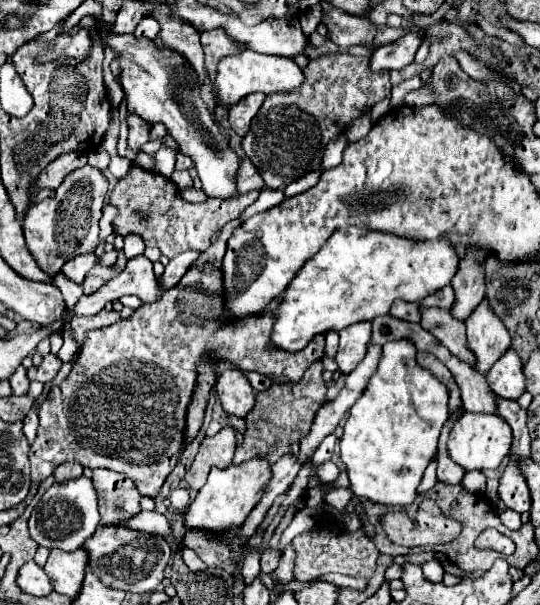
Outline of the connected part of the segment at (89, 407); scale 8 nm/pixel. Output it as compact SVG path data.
M192 266L184 278L212 278L212 294L204 294L200 290L194 290L194 288L182 288L182 284L166 290L162 294L160 300L152 302L152 304L142 304L138 310L134 310L134 314L128 318L128 320L118 320L116 324L110 324L110 326L104 326L104 328L96 328L96 330L90 330L82 342L82 346L78 348L76 352L76 358L74 358L74 364L72 364L72 370L70 374L58 384L54 386L50 392L48 392L48 398L44 400L44 404L40 406L40 426L38 426L38 432L36 432L36 440L32 442L30 446L30 466L32 466L32 486L30 486L30 494L28 498L24 500L24 504L30 504L30 500L34 498L36 494L36 488L38 484L48 478L56 466L60 466L62 462L78 462L86 468L110 468L110 470L116 470L116 472L124 472L126 476L130 476L134 482L136 482L136 488L142 496L150 496L154 498L166 476L172 472L174 464L180 460L182 456L182 440L184 440L184 422L186 422L186 408L190 404L190 398L192 398L192 392L194 392L194 382L196 382L196 362L200 360L202 354L210 354L214 358L228 358L230 362L236 362L240 366L240 370L244 372L258 372L258 374L264 374L268 376L274 384L282 382L282 384L290 384L290 382L298 382L302 378L302 374L306 372L306 368L320 360L322 358L322 352L324 352L324 336L316 336L304 350L296 352L296 354L290 354L290 352L284 352L284 350L274 350L270 348L270 330L272 330L272 324L274 324L274 316L266 314L266 316L252 316L252 318L246 318L246 320L240 320L240 322L224 322L220 316L226 312L224 310L224 300L222 300L222 290L218 290L220 286L220 278L222 278L222 272L220 270L212 270L212 268L206 268L206 270L196 270L196 266Z

